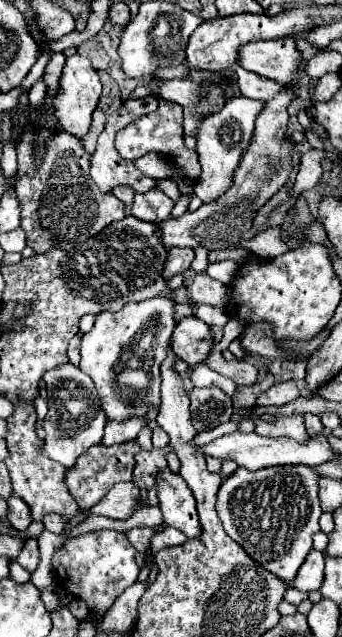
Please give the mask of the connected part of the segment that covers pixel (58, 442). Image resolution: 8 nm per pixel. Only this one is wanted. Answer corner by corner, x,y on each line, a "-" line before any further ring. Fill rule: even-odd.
67,363
59,369
51,369
43,375
45,389
47,389
47,403
49,413
43,419
43,427
47,431
43,451
53,461
59,461
65,467
73,467
77,457
81,457
89,447
99,445
103,439
105,427
105,411
99,407
99,397
95,393
93,381
75,365

